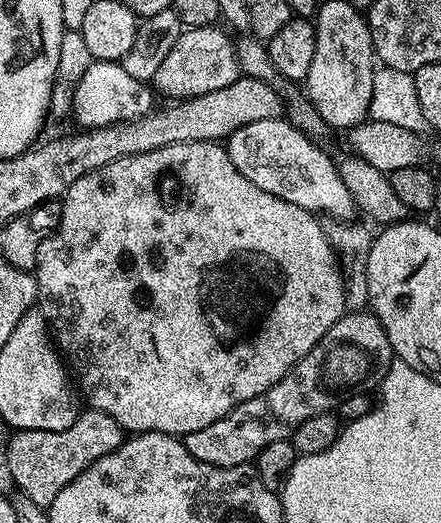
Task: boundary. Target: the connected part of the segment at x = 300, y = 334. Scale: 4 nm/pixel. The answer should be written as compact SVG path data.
M192 141L191 143L177 143L176 145L164 145L164 149L152 149L152 153L136 153L132 157L120 157L120 161L112 161L108 165L104 165L84 177L80 177L80 181L76 181L67 189L61 204L62 216L60 217L58 230L53 235L48 236L40 245L38 264L34 266L32 272L34 278L38 281L38 298L36 303L47 321L53 338L56 340L57 350L65 356L68 363L68 358L70 358L71 364L69 363L69 366L71 368L74 366L79 371L78 379L76 375L76 383L80 388L81 394L84 396L85 402L87 399L90 402L87 404L95 411L108 413L108 417L112 417L112 421L116 421L122 427L123 432L162 431L166 435L185 437L188 433L196 433L200 429L208 429L208 425L212 425L220 417L232 413L232 409L236 409L244 401L252 401L252 397L265 395L269 387L279 383L319 343L324 337L324 333L328 333L328 329L332 329L334 322L341 319L347 310L346 292L348 287L347 284L342 284L344 272L340 266L339 256L336 254L336 247L332 242L331 236L326 236L325 229L318 224L319 216L300 205L292 205L292 201L284 201L272 193L264 193L264 189L260 189L260 185L252 185L252 181L248 181L248 177L244 177L240 173L240 169L236 169L236 165L232 165L232 157L229 150L221 142L205 143L204 141Z

